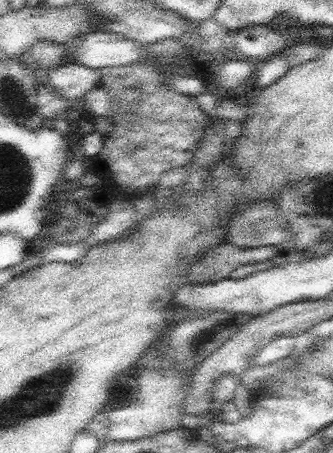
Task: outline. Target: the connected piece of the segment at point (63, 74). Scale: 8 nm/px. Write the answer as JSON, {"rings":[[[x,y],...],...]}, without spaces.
{"rings":[[[67,62],[58,69],[48,71],[51,86],[68,101],[82,99],[91,89],[100,83],[100,69],[82,67]]]}

